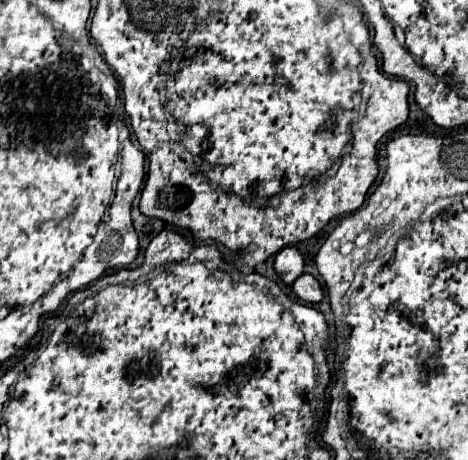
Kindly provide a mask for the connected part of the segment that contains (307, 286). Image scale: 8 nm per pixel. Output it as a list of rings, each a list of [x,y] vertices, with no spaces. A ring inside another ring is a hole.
[[[308,273],[300,275],[300,277],[292,283],[292,293],[294,293],[300,301],[304,301],[304,303],[318,303],[318,301],[322,301],[322,297],[324,297],[324,291],[322,291],[320,283],[318,283],[312,275],[308,275]]]

